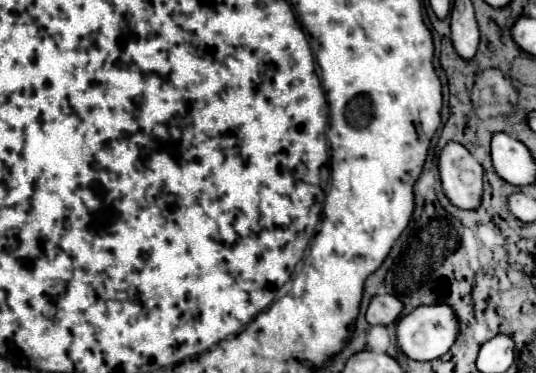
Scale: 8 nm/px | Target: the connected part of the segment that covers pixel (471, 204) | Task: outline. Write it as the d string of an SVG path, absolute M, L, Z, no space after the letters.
M448 142L440 154L442 188L458 208L478 208L482 200L482 166L472 154L456 142Z

